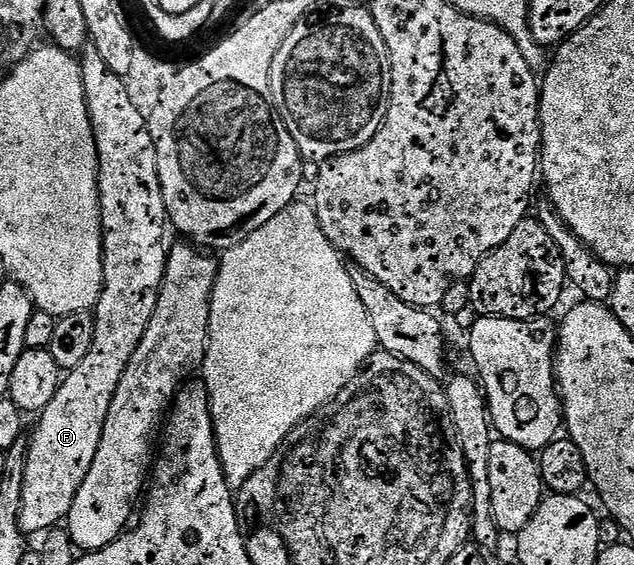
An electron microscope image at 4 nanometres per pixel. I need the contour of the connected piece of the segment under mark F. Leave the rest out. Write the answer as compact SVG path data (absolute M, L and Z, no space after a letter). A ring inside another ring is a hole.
M93 45L87 46L81 52L80 62L86 104L94 126L98 150L104 285L98 304L92 312L96 325L96 337L92 337L92 349L88 349L88 357L84 357L80 365L76 365L65 374L56 396L40 413L40 421L27 444L20 521L22 531L28 535L30 533L40 535L53 530L71 511L76 493L79 492L95 460L100 437L103 436L104 421L107 420L108 409L111 408L112 397L120 385L120 379L124 377L124 369L128 369L128 361L132 361L132 353L136 353L148 329L148 321L152 321L152 313L156 313L156 301L160 297L168 254L168 242L166 243L168 216L164 205L164 193L160 189L156 145L147 116L142 115L140 109L136 109L136 105L132 105L132 97L128 97L124 81L116 77L116 73L112 73L112 68L104 62L104 57L100 57L100 53Z

